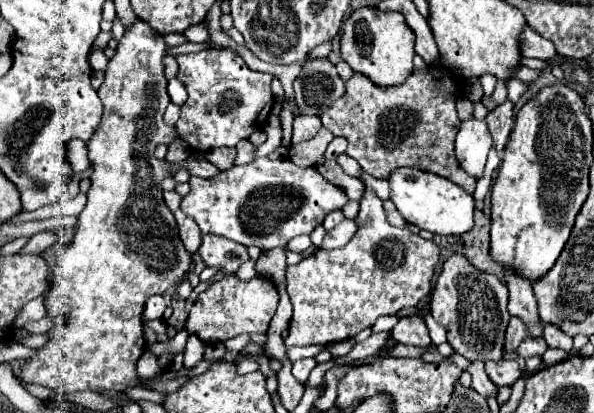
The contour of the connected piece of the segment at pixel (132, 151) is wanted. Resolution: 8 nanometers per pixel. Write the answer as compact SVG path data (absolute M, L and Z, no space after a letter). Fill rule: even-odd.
M136 21L130 29L126 29L124 37L118 41L116 55L108 63L106 79L98 89L98 95L104 103L104 115L100 127L86 143L88 157L94 163L88 203L78 215L80 223L76 235L72 237L72 243L60 255L56 255L52 285L46 299L48 317L62 319L64 325L54 327L50 331L50 343L38 349L36 357L28 359L22 369L22 381L52 387L58 393L74 393L86 389L126 391L128 385L140 385L140 377L136 375L136 361L144 351L140 321L144 301L154 293L164 293L168 287L178 285L188 275L192 257L178 237L174 215L164 205L160 181L174 175L182 167L186 167L191 176L205 179L216 177L220 169L206 159L188 157L180 165L170 165L154 157L158 143L172 143L176 139L176 129L162 123L164 109L170 103L162 65L162 57L166 55L164 51L166 43L162 35L156 33L146 21ZM136 251L148 251L148 261Z

